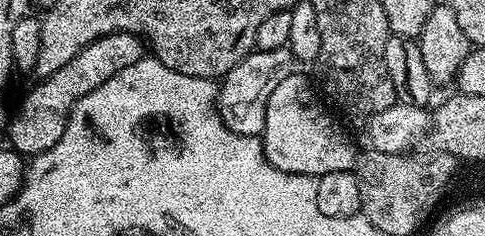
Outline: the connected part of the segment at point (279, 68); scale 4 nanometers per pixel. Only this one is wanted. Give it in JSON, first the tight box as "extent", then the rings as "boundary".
{"extent":[217,48,293,137],"boundary":[[[288,48],[277,51],[261,51],[255,49],[248,57],[241,59],[237,67],[233,67],[221,79],[217,89],[217,112],[225,127],[242,137],[259,137],[263,132],[265,107],[269,103],[269,95],[281,79],[293,72],[293,58]]]}

